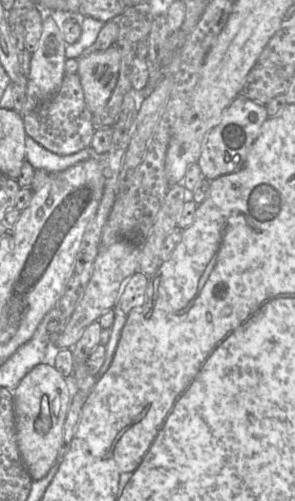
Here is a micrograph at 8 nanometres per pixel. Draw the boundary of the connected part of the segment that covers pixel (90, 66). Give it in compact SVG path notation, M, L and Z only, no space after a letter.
M116 45L105 51L92 51L78 59L85 101L91 113L100 111L116 86L120 69L120 52Z

